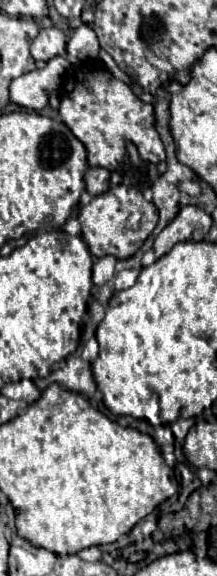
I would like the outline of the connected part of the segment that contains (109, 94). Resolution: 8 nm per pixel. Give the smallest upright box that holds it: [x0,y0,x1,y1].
[59,71,161,171]

